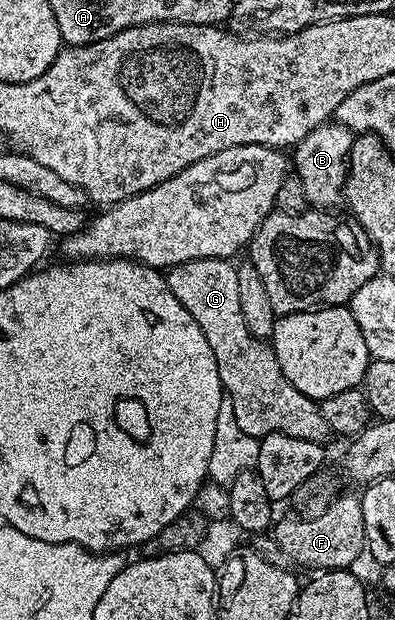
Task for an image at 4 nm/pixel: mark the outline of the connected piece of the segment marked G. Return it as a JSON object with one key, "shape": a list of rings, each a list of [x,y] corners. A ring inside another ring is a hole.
{"shape":[[[192,260],[168,269],[167,279],[171,294],[199,322],[203,338],[215,354],[215,366],[219,366],[219,378],[224,395],[235,410],[235,422],[243,434],[255,437],[267,434],[287,434],[304,440],[324,441],[327,429],[318,401],[295,390],[283,374],[272,347],[264,339],[257,339],[247,330],[239,307],[239,278],[237,269],[229,260]]]}

